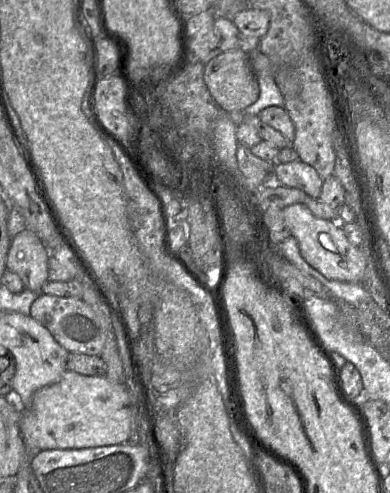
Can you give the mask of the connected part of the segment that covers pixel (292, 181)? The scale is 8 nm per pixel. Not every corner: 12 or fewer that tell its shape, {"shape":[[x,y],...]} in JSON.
{"shape":[[297,160],[274,163],[273,181],[319,199],[323,181]]}

